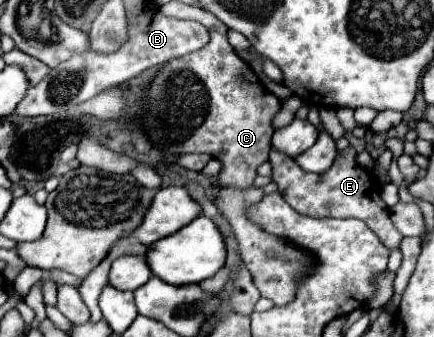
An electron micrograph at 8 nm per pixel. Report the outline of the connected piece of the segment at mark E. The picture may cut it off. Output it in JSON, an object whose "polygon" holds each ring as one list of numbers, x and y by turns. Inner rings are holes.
{"polygon":[[346,147,344,151,338,151,338,157,334,159,332,167,324,175,306,173,296,165,294,159,288,159,282,151,272,149,270,151,272,161,272,181,278,183,278,191,284,195,288,205,296,209,302,215,308,217,348,217,348,215,336,215,336,213,350,213,350,217,362,219,388,247,394,249,400,245,402,235,390,221,390,209,380,197,380,183,372,183,372,173,358,165,354,147]]}

